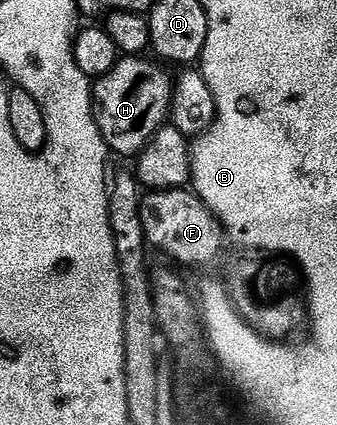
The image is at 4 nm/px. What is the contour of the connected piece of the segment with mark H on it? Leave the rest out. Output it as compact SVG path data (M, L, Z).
M123 56L93 84L93 113L106 147L121 156L136 157L149 144L150 139L168 121L170 102L173 100L174 81L172 75L160 63L145 60L144 57Z

